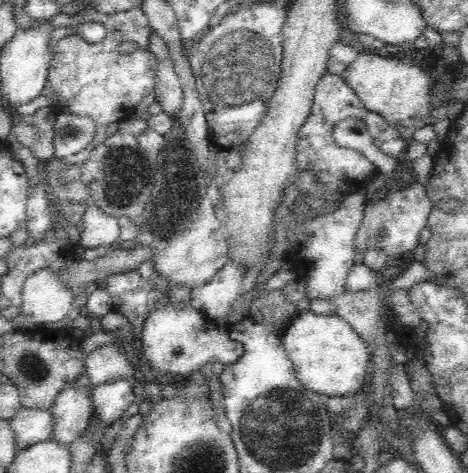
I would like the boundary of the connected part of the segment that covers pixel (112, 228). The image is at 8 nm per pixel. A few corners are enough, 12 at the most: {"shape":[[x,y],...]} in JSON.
{"shape":[[88,205],[79,242],[84,248],[115,246],[120,224]]}

